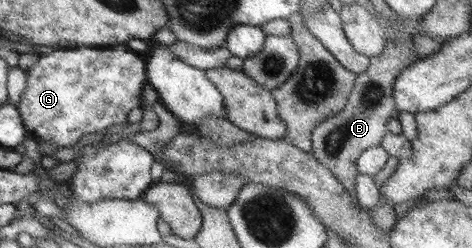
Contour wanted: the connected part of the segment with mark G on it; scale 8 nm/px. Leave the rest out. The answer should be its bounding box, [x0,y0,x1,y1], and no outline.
[18,44,146,148]

